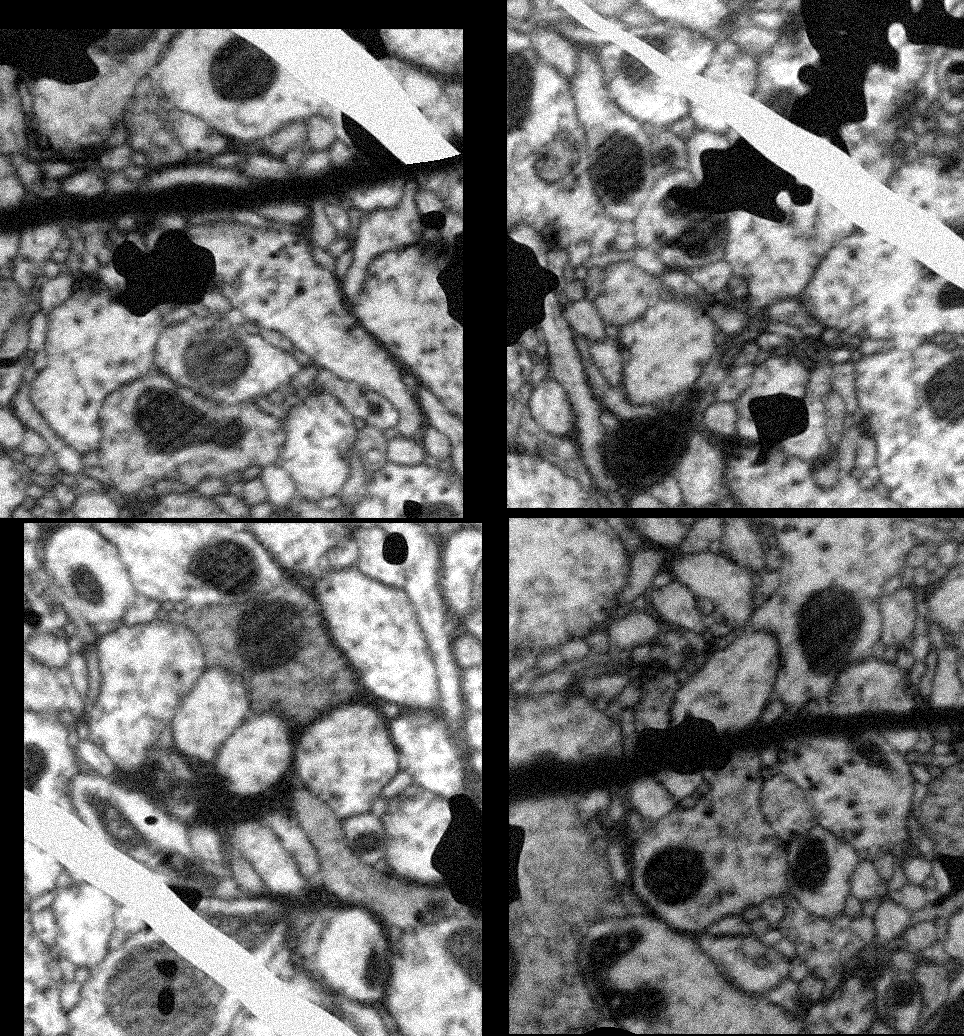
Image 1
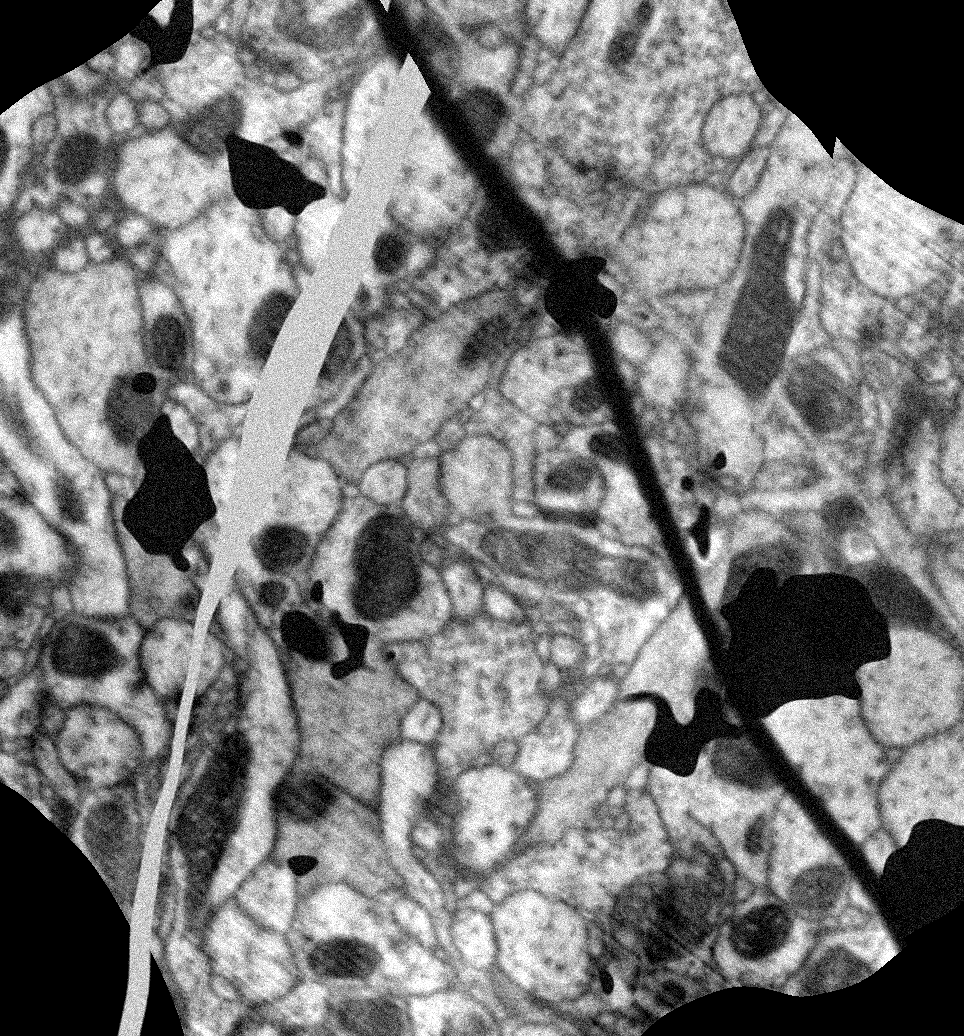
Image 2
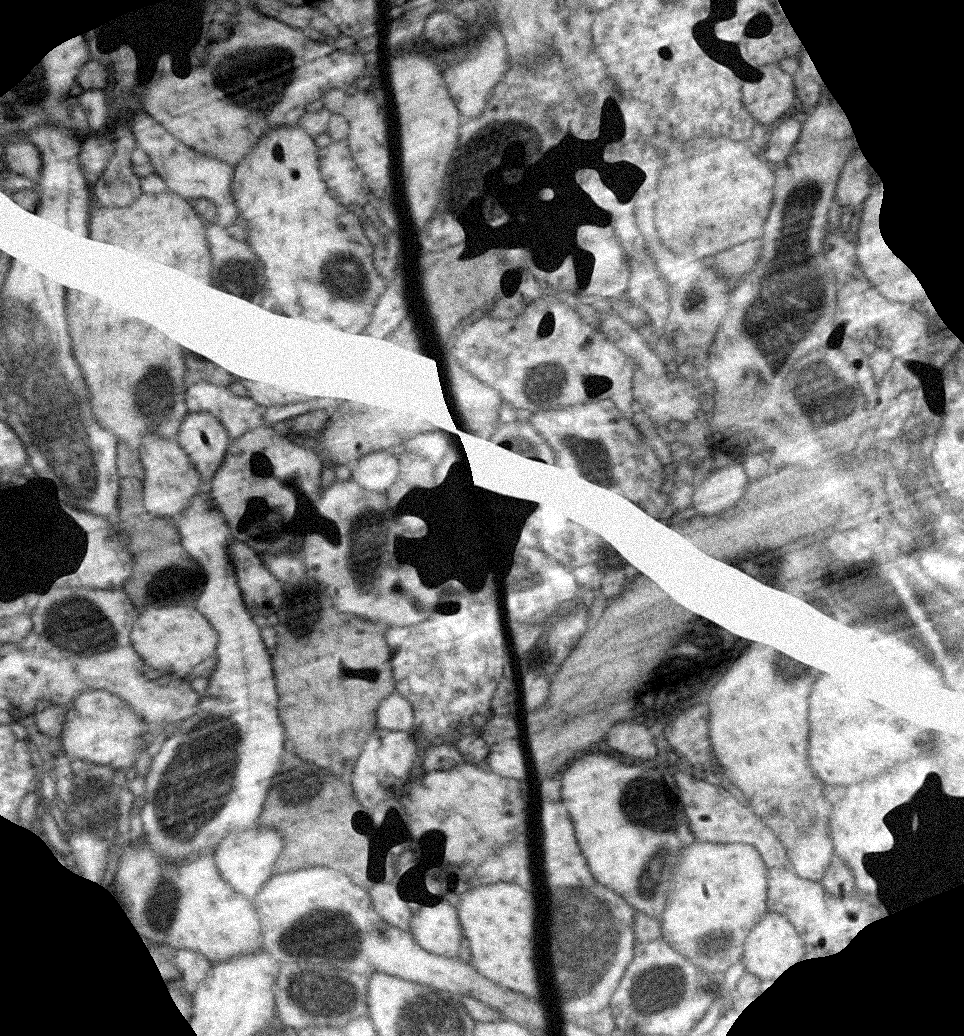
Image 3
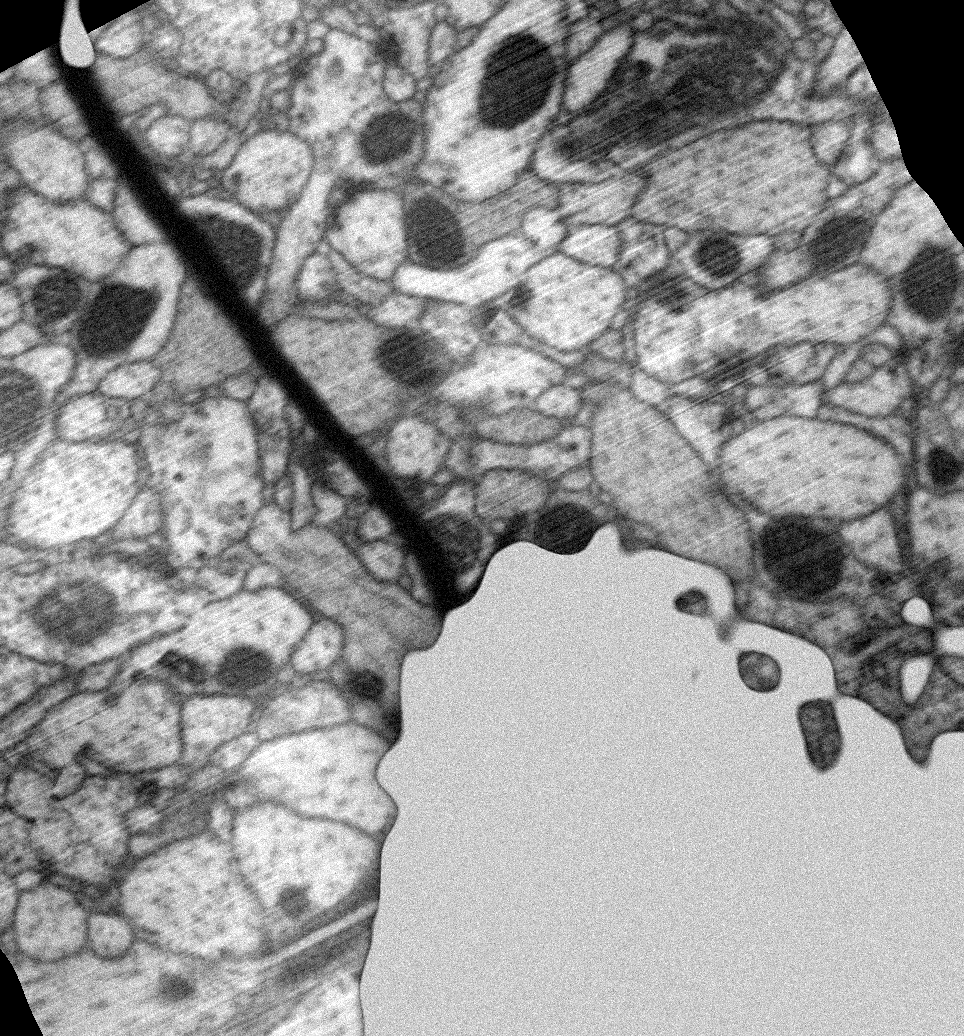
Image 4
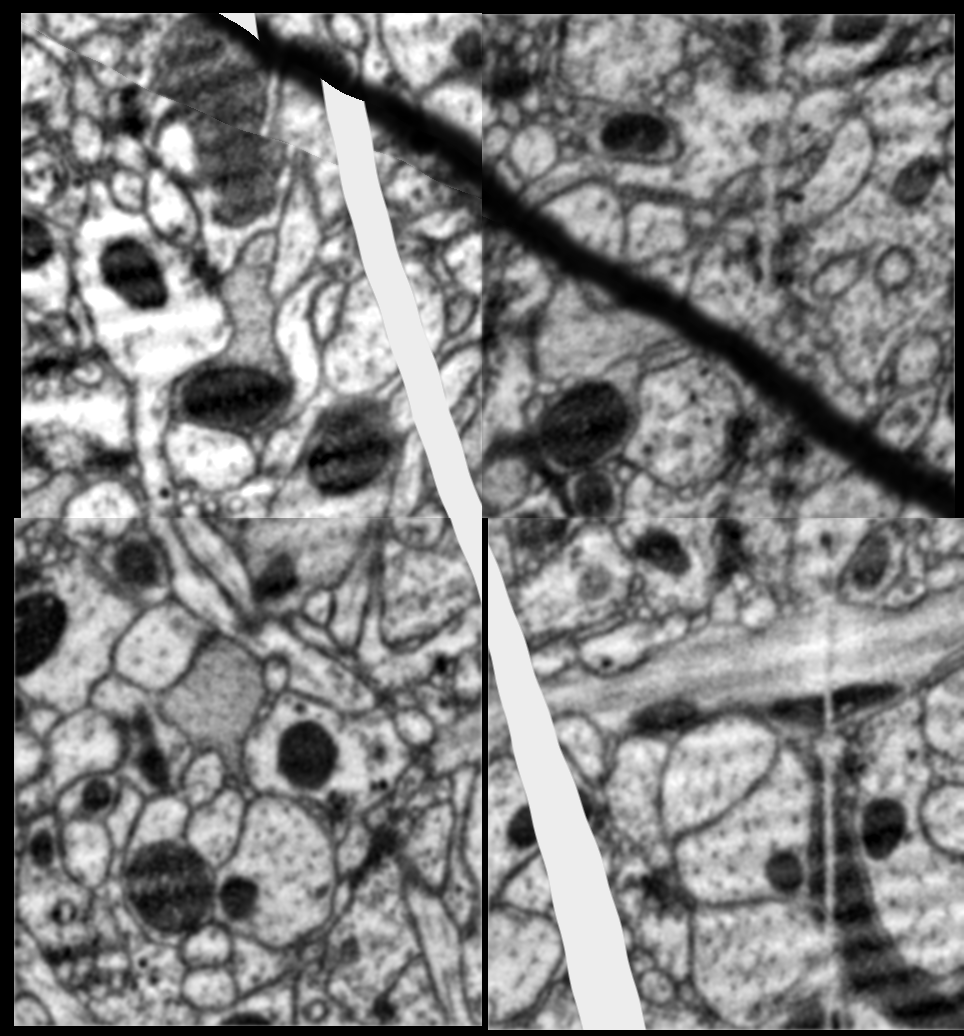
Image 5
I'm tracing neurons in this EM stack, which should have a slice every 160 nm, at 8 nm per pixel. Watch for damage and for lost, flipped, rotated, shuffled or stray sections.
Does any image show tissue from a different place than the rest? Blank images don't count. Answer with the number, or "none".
1

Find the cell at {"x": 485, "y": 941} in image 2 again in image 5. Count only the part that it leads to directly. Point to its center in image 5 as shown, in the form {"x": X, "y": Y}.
{"x": 213, "y": 829}

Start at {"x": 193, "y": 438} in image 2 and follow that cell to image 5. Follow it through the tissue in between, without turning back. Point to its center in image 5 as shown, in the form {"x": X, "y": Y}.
{"x": 326, "y": 308}

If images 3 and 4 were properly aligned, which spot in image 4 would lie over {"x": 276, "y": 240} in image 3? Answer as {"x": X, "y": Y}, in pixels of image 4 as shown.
{"x": 751, "y": 293}

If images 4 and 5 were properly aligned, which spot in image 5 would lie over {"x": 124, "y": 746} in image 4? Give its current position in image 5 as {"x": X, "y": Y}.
{"x": 523, "y": 975}

